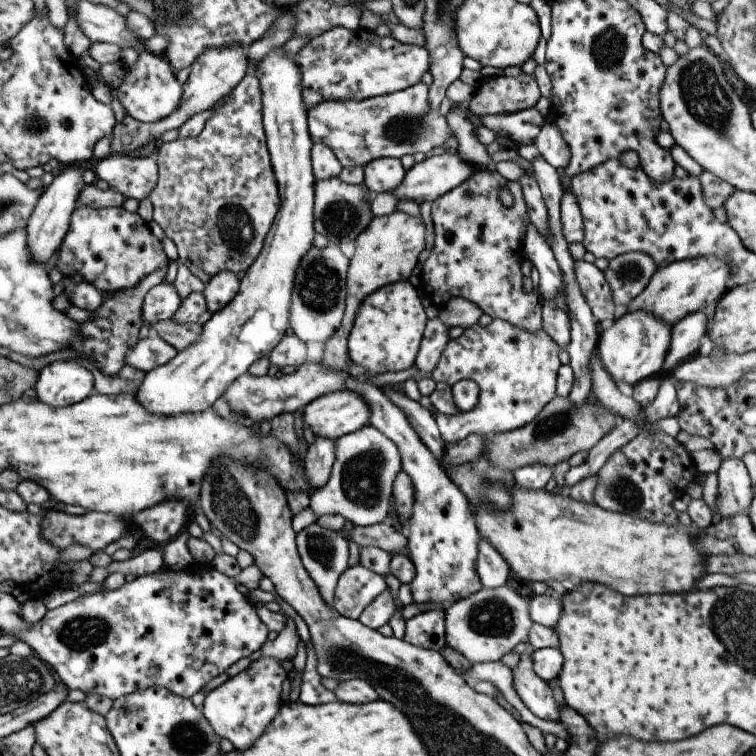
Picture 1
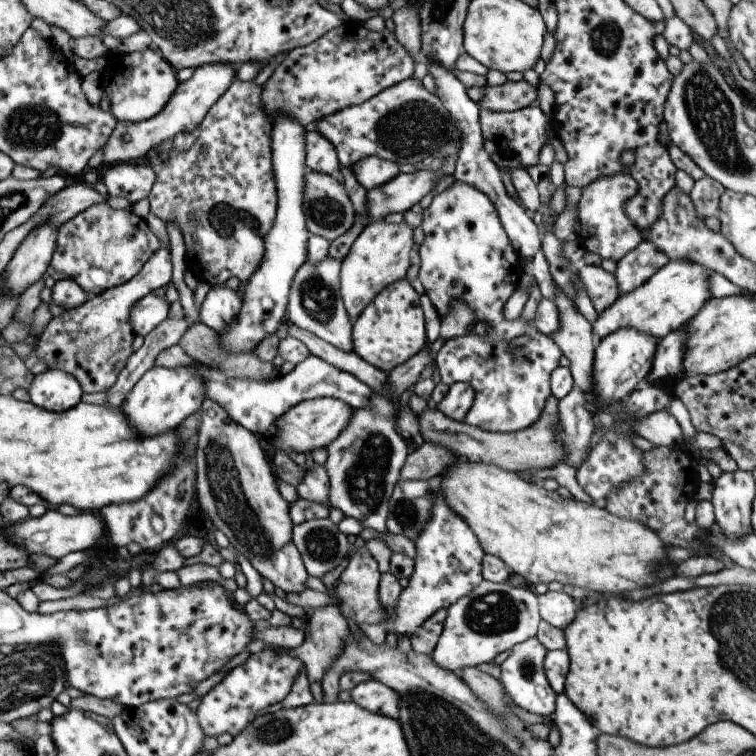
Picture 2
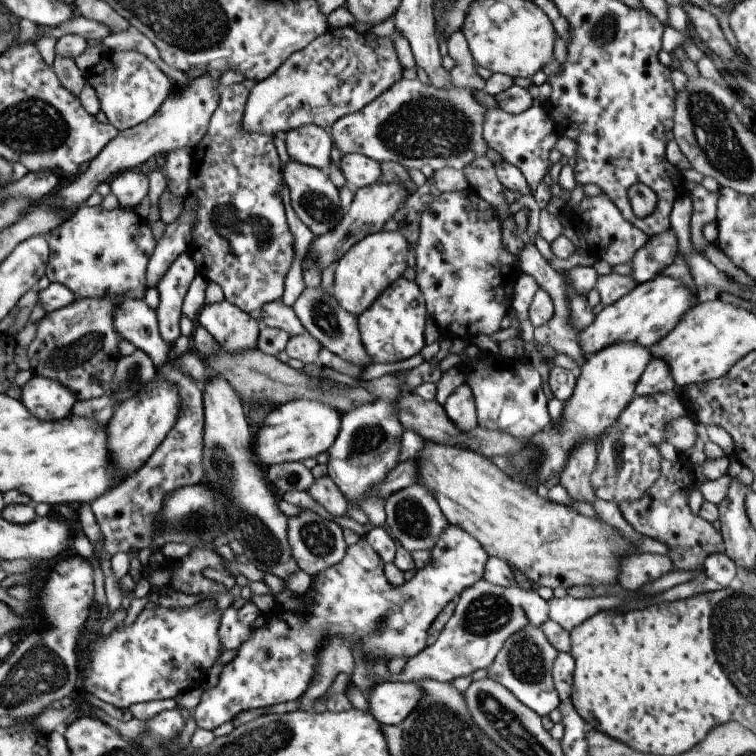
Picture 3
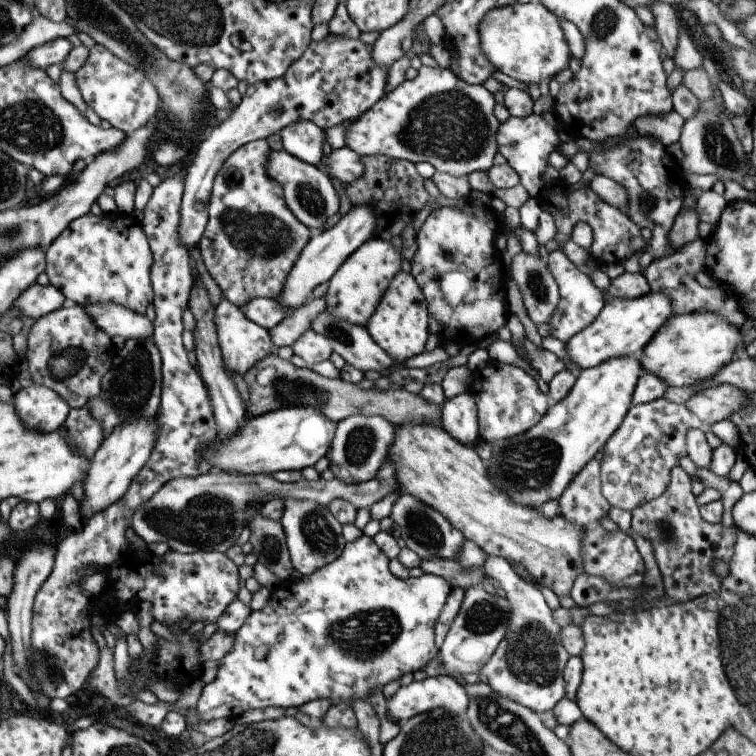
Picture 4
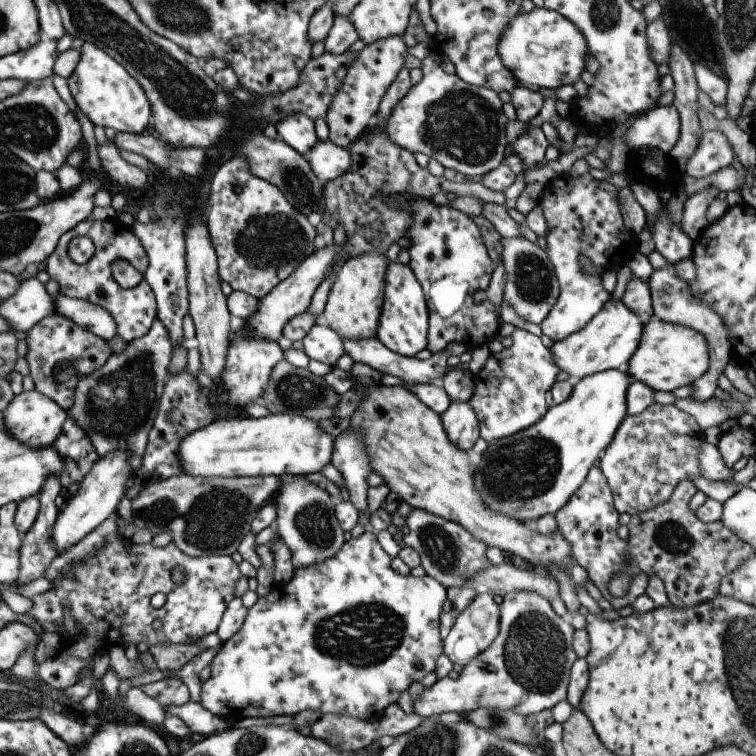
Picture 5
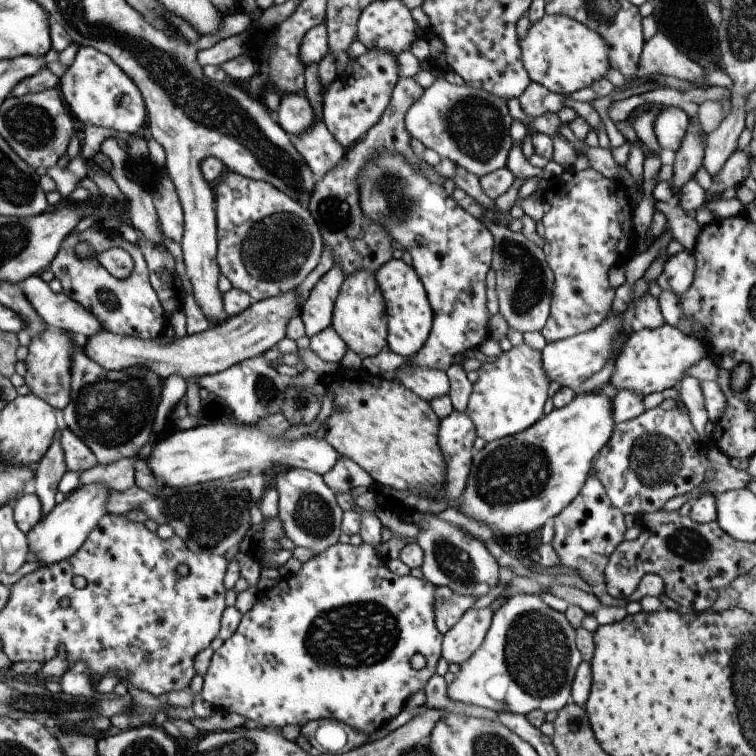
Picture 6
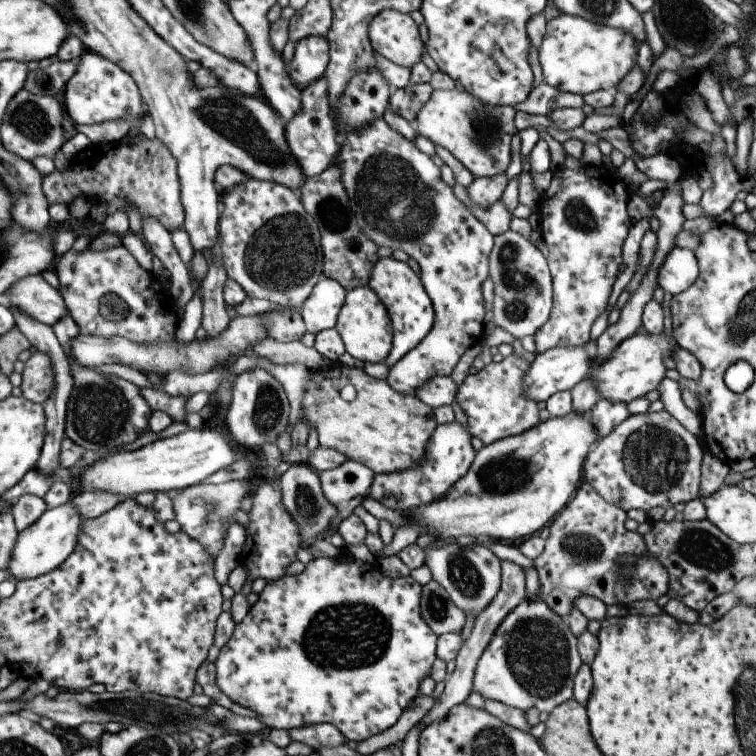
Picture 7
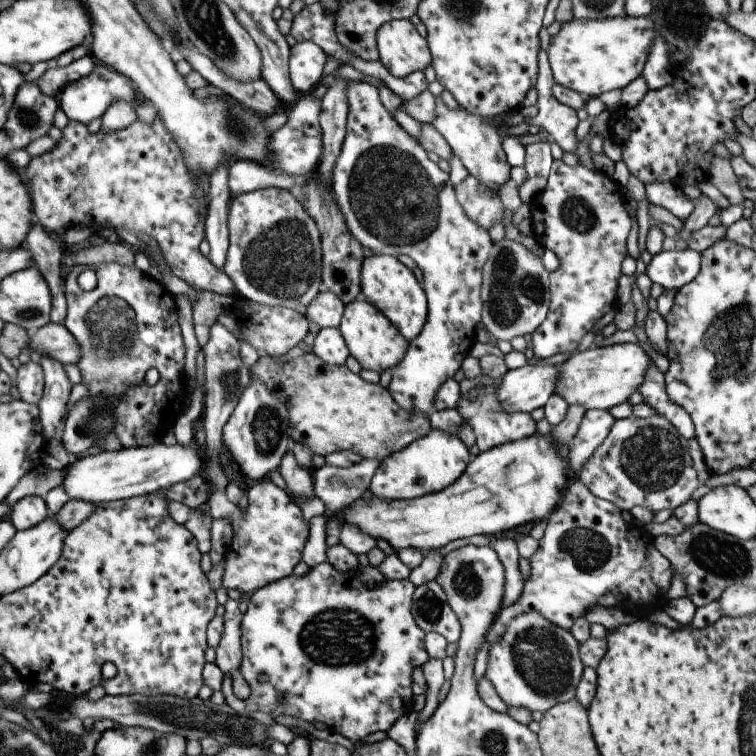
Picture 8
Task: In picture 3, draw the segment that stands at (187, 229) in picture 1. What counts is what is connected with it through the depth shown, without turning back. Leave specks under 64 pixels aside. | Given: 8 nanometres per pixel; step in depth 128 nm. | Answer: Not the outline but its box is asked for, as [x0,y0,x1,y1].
[184,83,294,315]

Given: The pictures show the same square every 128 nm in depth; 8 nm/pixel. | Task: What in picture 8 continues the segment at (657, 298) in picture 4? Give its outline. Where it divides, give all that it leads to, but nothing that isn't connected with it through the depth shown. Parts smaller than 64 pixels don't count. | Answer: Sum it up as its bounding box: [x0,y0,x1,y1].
[497,362,560,414]

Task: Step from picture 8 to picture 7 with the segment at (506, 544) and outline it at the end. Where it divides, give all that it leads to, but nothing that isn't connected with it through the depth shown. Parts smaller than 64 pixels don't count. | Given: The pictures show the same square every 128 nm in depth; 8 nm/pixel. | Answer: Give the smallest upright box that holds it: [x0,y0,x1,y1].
[420,560,526,728]

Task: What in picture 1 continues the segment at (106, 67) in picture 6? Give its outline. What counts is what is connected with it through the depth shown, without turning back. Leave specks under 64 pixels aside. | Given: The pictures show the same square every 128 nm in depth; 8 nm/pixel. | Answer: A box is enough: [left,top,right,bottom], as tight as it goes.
[113,52,182,122]

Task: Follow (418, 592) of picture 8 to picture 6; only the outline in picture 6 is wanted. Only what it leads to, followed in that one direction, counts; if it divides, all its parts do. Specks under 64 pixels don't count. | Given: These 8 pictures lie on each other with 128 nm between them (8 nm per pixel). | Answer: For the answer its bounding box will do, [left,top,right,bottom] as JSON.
[433,586,478,635]

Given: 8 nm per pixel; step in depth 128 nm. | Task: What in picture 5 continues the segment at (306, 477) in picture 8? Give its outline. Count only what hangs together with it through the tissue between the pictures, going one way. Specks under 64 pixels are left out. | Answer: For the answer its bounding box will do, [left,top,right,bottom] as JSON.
[274,475,345,570]

